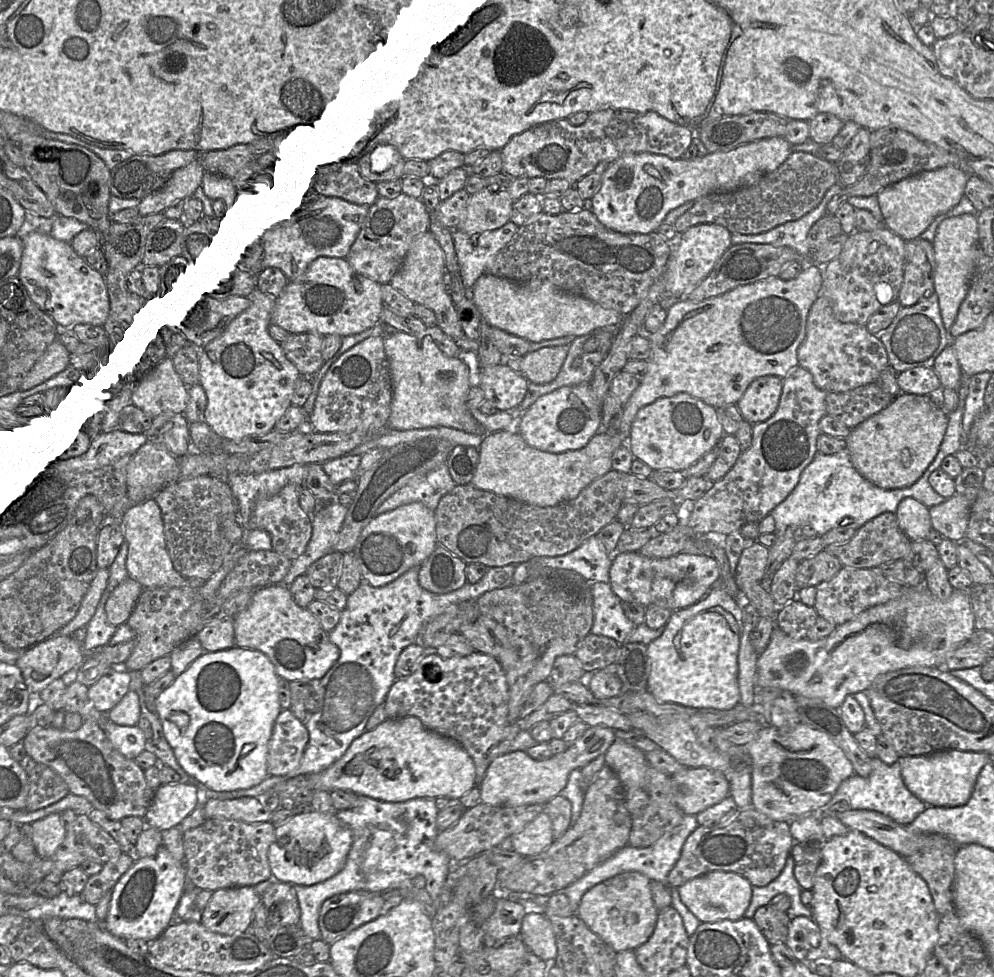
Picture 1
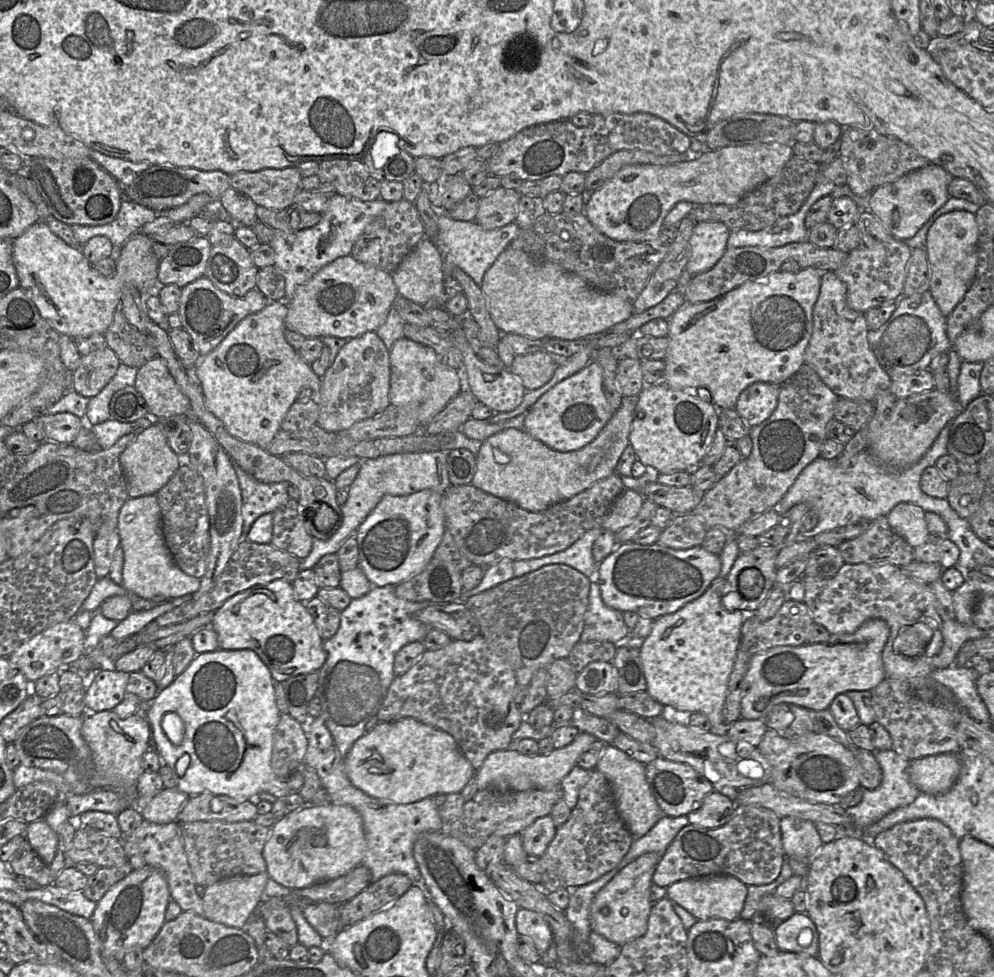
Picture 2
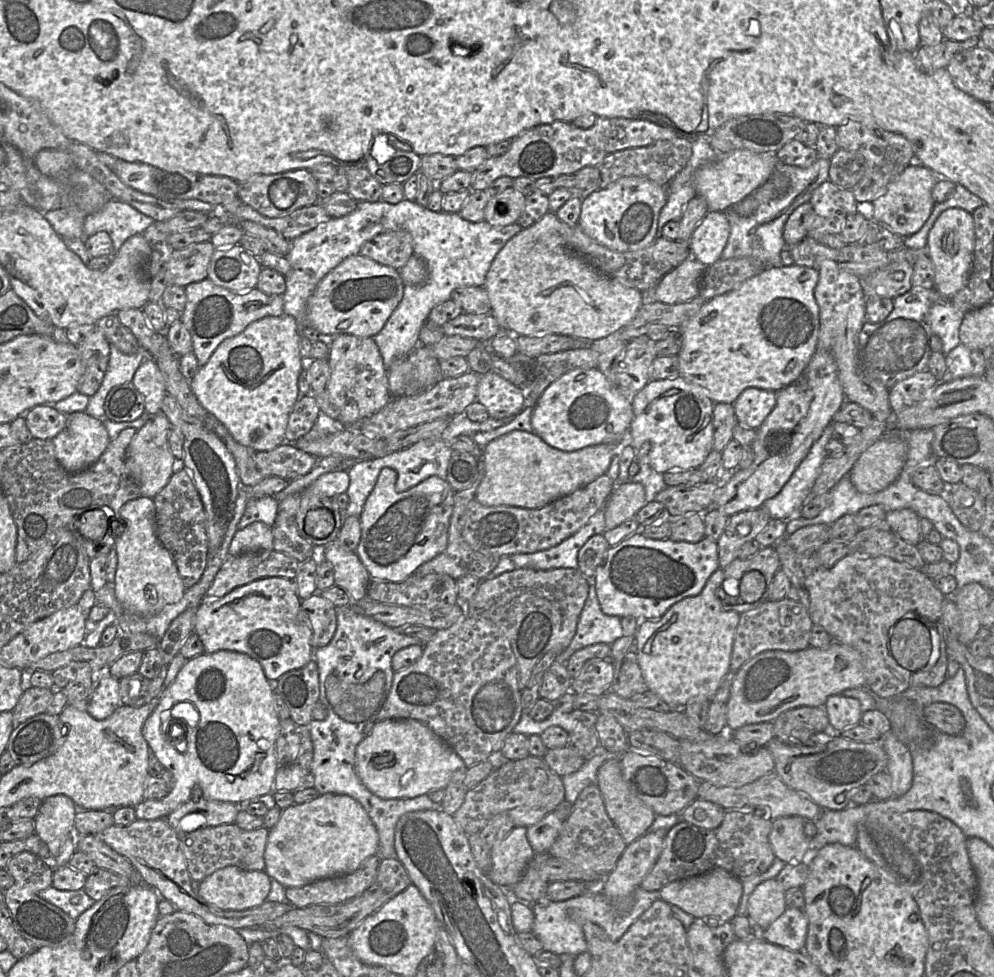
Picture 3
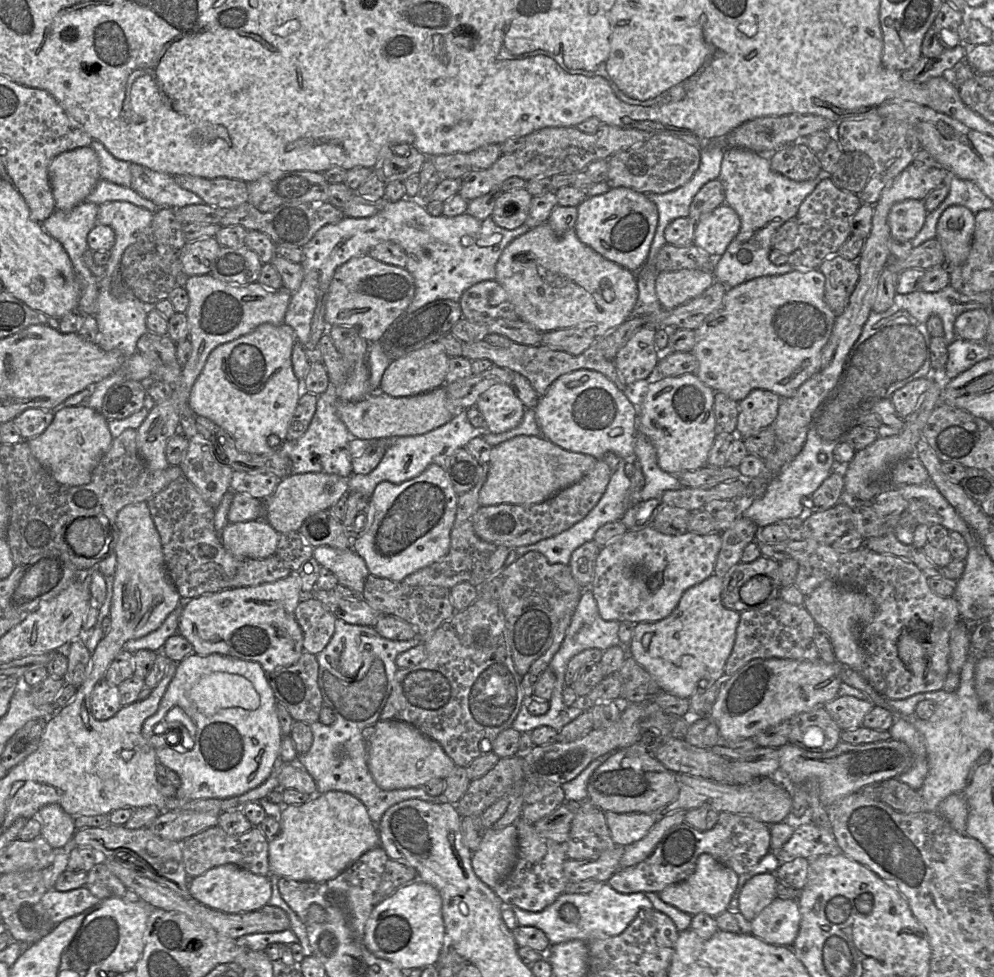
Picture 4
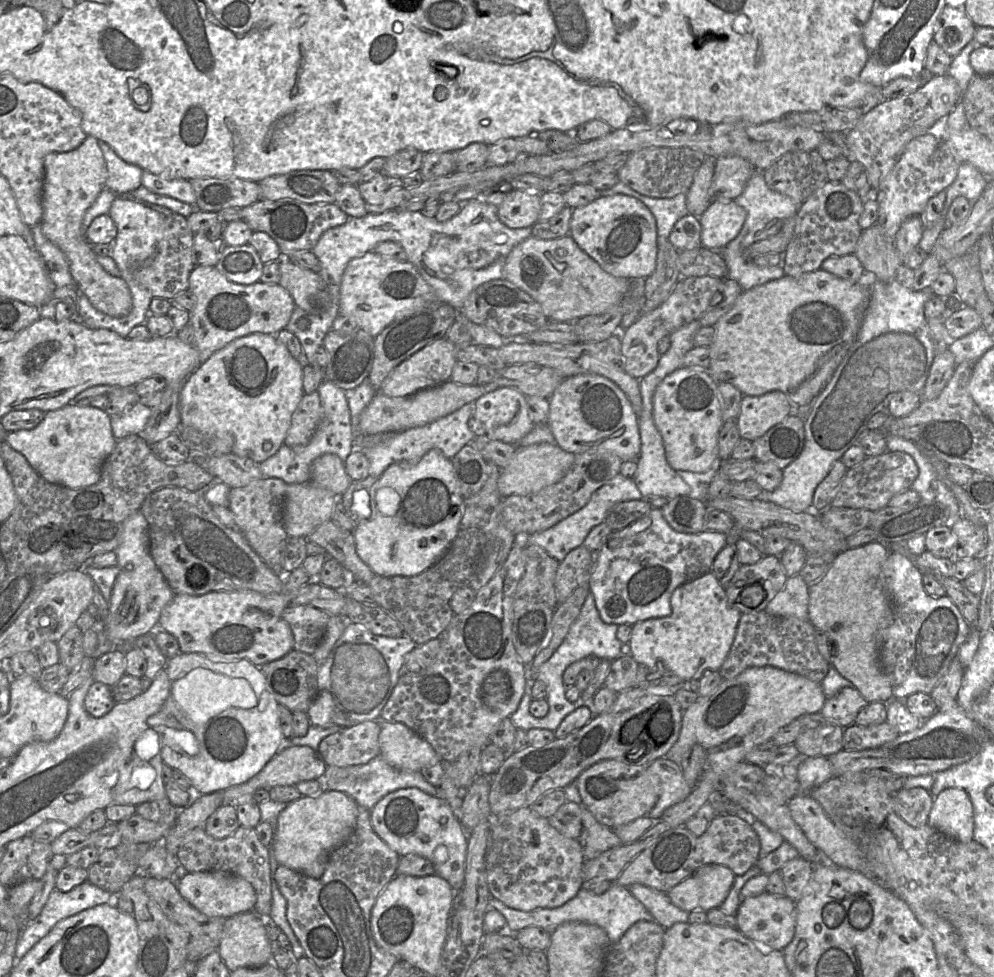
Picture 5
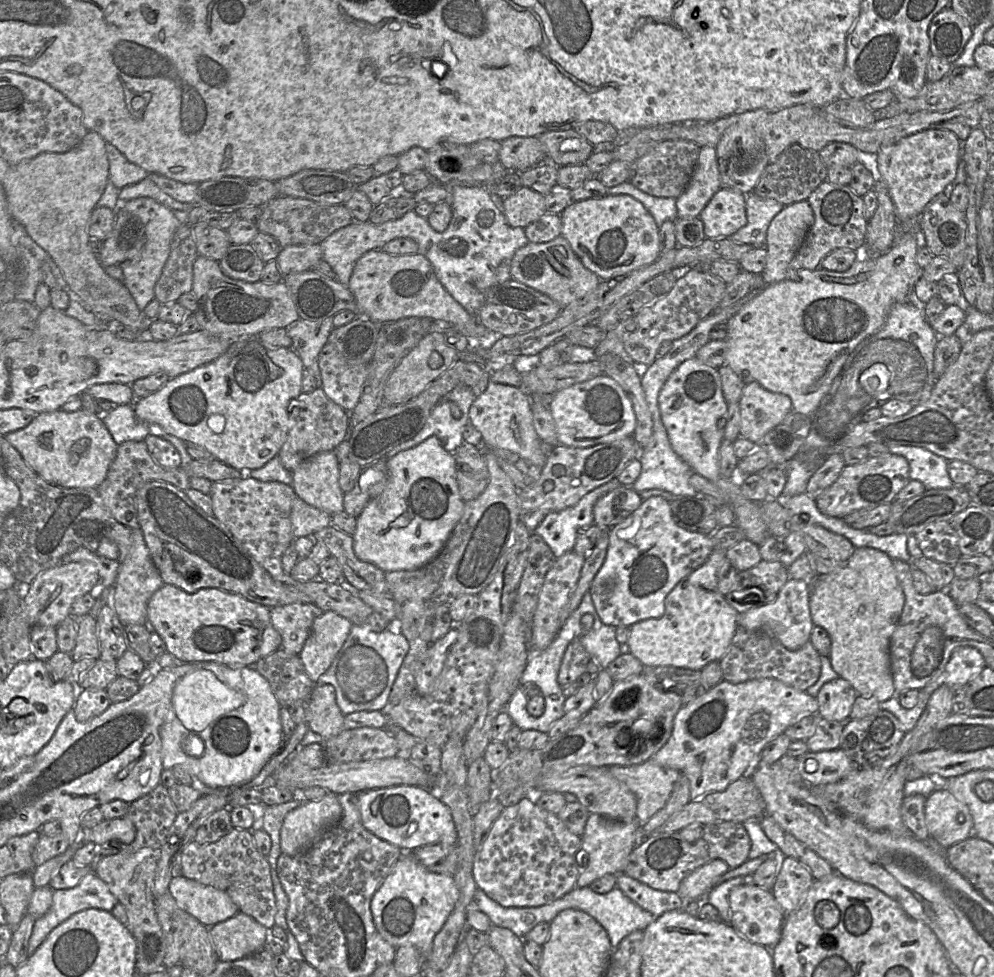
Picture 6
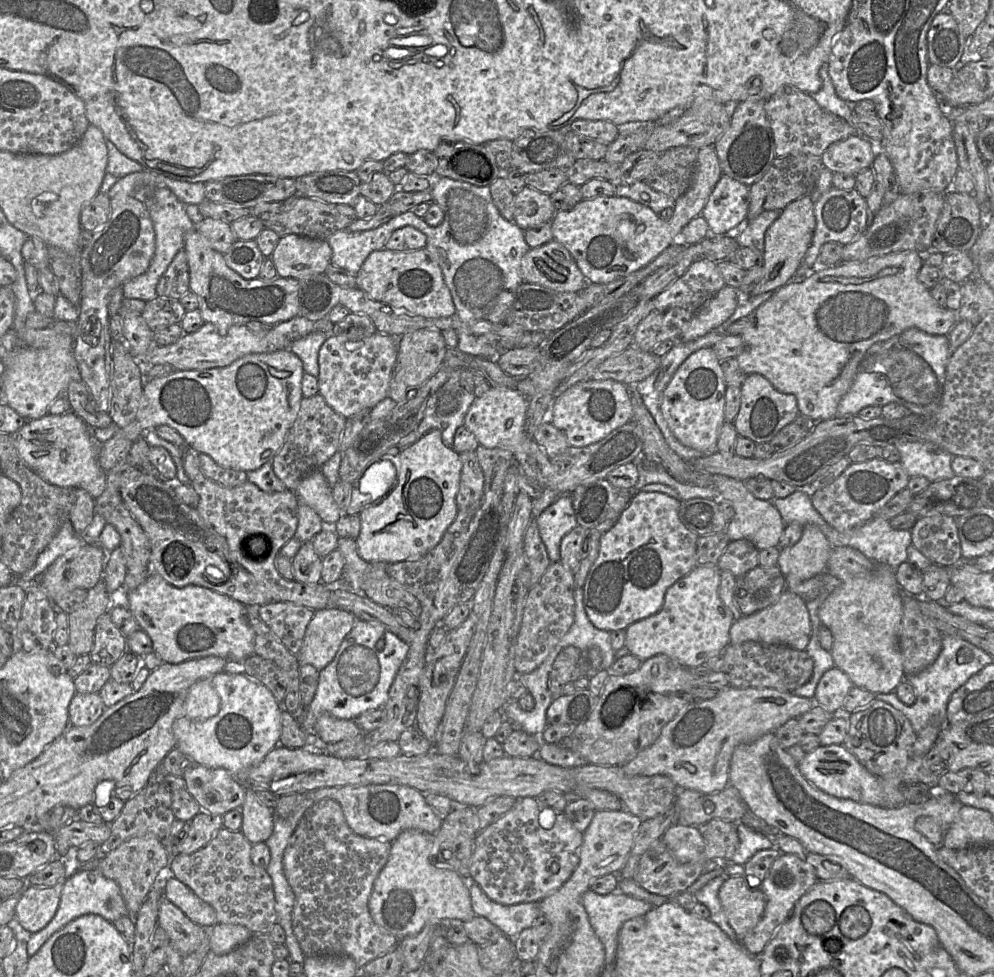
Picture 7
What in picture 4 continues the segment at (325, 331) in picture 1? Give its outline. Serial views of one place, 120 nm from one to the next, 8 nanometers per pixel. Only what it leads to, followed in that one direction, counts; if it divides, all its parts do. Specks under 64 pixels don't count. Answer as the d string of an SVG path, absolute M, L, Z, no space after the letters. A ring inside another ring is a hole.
M368 254L352 258L334 273L325 297L324 320L328 327L355 328L369 343L380 341L389 326L406 312L414 294L414 279L406 268L381 262Z

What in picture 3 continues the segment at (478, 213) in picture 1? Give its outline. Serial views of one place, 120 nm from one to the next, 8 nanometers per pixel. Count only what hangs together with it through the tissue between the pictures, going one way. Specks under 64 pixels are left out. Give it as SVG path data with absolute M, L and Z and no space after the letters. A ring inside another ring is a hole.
M514 187L490 198L485 210L485 221L493 226L507 226L516 223L525 207L526 196Z

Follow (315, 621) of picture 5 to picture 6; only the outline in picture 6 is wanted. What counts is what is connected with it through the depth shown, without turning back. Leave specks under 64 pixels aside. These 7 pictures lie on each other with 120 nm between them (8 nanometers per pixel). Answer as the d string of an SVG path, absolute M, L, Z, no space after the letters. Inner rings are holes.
M292 603L270 608L271 623L282 638L281 648L299 655L314 620L322 613L312 603Z

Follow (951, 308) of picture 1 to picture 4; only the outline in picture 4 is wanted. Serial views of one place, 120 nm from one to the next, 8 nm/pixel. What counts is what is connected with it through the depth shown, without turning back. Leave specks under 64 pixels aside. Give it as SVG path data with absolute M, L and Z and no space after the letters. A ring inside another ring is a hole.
M961 205L948 207L939 217L936 238L945 255L945 267L962 265L969 255L974 234L975 214Z

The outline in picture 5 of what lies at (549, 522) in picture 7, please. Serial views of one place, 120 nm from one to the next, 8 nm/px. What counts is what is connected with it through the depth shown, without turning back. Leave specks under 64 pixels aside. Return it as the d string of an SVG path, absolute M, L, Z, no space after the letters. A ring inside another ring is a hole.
M618 473L606 484L597 489L583 508L561 520L551 528L531 534L528 540L528 545L538 545L542 547L551 557L558 562L561 562L571 550L583 545L585 538L592 528L605 521L609 510L615 504L642 499L642 493L637 488L633 478L626 478Z

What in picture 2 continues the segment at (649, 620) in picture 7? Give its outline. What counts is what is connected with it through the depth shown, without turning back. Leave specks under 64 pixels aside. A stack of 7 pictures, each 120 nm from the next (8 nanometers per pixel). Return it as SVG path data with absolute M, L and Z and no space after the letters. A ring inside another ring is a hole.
M719 575L716 579L712 581L710 586L700 597L696 598L691 602L688 602L676 612L663 615L654 620L651 633L644 639L643 645L639 649L640 659L647 684L647 693L657 702L662 704L665 708L667 708L669 710L669 713L680 713L688 716L695 712L703 713L708 717L711 723L710 732L717 735L726 734L728 727L730 726L727 725L724 721L723 708L725 705L725 699L727 695L729 677L734 667L737 650L740 646L741 627L747 616L747 614L742 612L741 610L728 610L724 607L722 599L725 595L727 595L727 593L724 593L725 582L726 579Z

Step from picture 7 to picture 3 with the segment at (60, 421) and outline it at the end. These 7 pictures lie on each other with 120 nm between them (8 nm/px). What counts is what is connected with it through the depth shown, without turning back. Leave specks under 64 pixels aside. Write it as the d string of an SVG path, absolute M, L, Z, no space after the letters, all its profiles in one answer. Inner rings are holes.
M85 411L67 416L65 428L52 443L59 464L70 473L78 473L93 465L111 440L104 423Z

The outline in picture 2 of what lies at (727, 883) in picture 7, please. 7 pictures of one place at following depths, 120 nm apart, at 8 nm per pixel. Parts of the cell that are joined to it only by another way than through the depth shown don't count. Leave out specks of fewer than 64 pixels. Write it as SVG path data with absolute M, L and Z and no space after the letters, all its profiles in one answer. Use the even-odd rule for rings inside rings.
M795 912L790 918L773 927L777 945L780 951L806 953L818 956L819 942L818 931L814 933L810 945L802 946L798 937L803 928L815 929L815 924L806 912Z

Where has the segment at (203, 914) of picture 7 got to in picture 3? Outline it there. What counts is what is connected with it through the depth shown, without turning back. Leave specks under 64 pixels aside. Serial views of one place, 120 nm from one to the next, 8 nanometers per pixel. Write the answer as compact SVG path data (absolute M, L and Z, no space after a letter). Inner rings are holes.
M227 866L201 881L197 894L218 909L243 911L267 901L270 880L265 870L246 871Z

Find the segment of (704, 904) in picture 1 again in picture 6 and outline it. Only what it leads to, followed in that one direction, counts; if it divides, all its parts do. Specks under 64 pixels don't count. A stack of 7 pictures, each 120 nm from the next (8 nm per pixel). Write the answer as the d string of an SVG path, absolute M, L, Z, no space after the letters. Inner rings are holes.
M714 859L694 870L682 880L676 893L685 901L704 900L707 894L719 884L720 877L723 876L730 867L721 859Z

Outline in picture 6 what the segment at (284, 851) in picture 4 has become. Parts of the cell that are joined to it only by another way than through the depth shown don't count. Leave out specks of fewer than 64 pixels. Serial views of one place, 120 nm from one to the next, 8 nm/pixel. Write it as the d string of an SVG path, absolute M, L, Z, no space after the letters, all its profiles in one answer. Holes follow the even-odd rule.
M327 793L320 800L305 801L288 812L280 831L281 853L297 856L313 847L324 832L337 824L342 807L337 795Z

